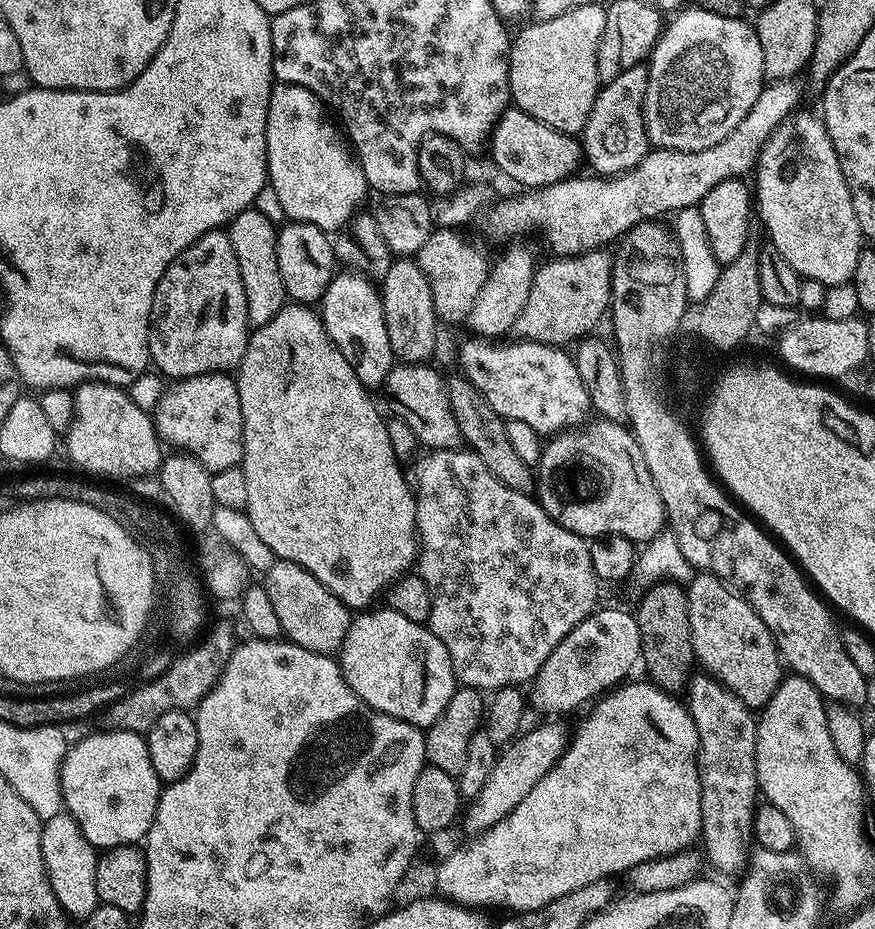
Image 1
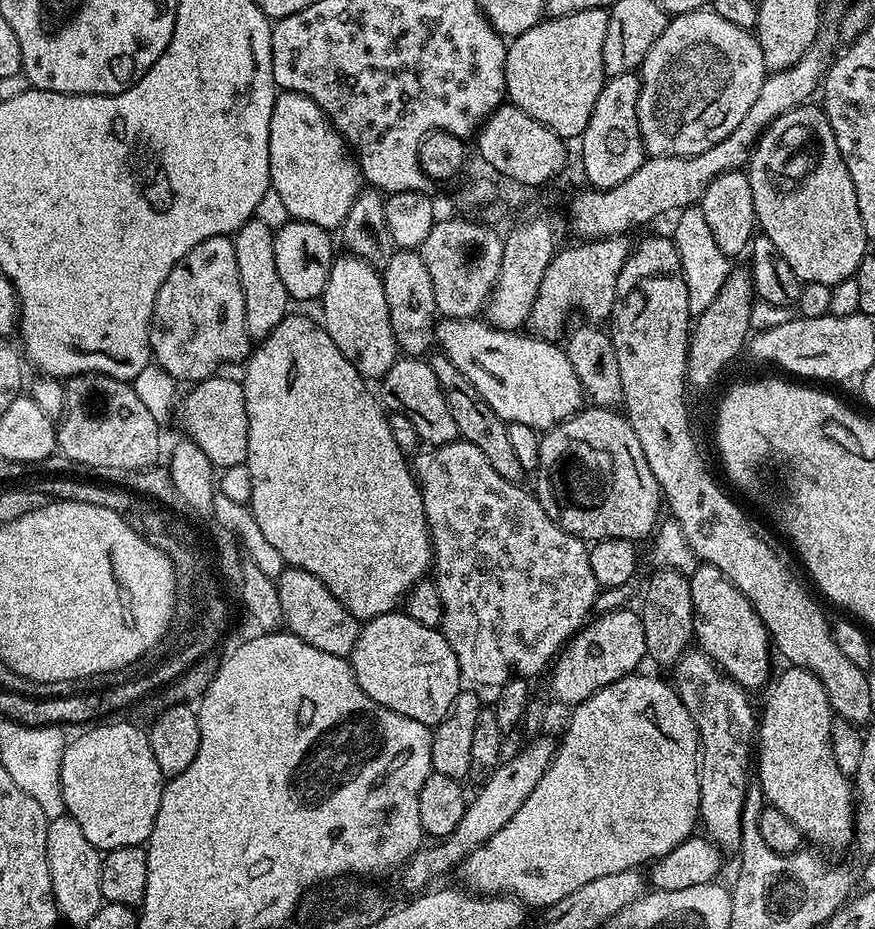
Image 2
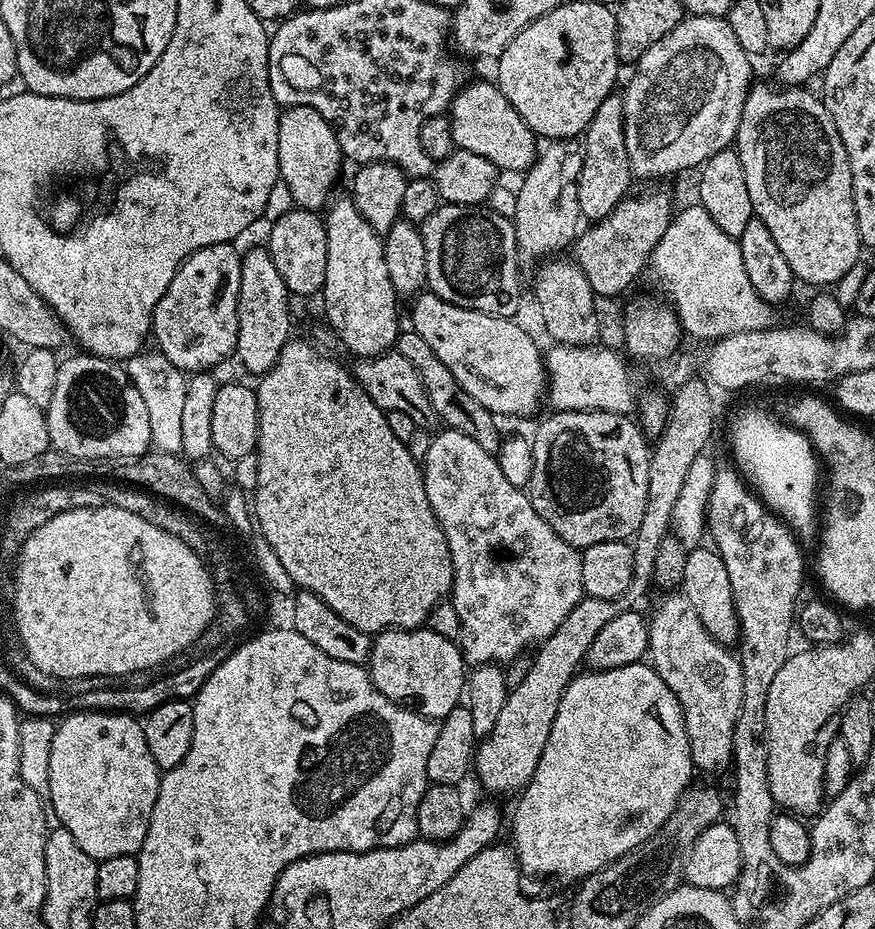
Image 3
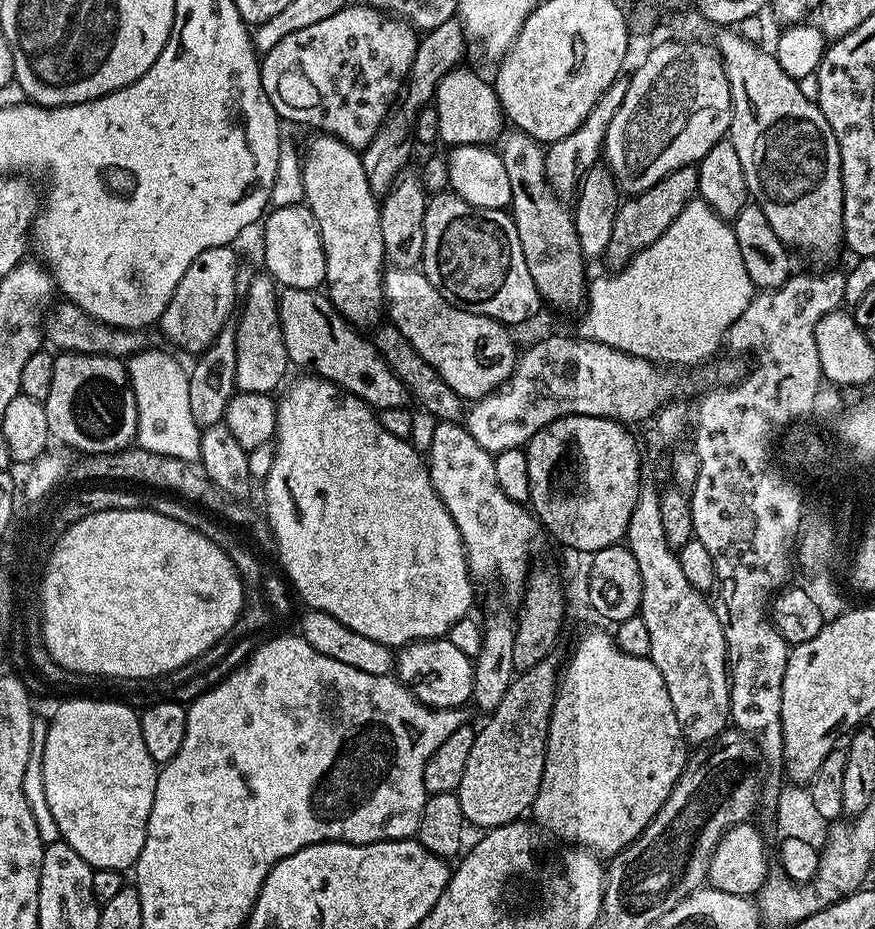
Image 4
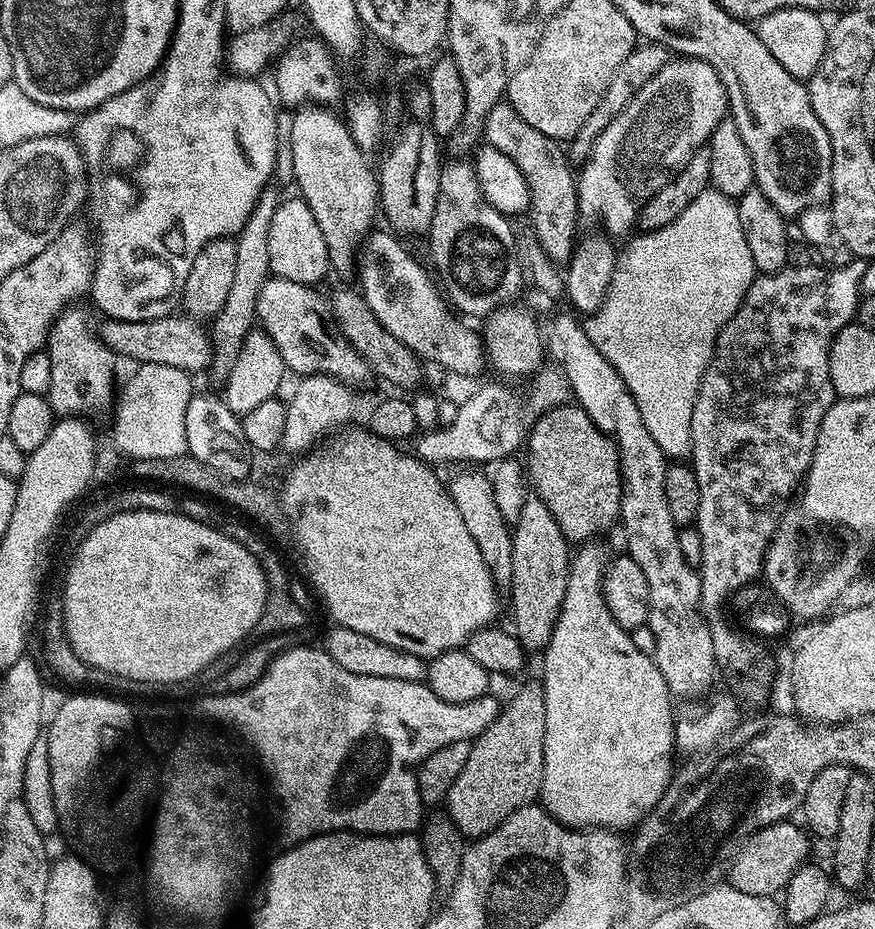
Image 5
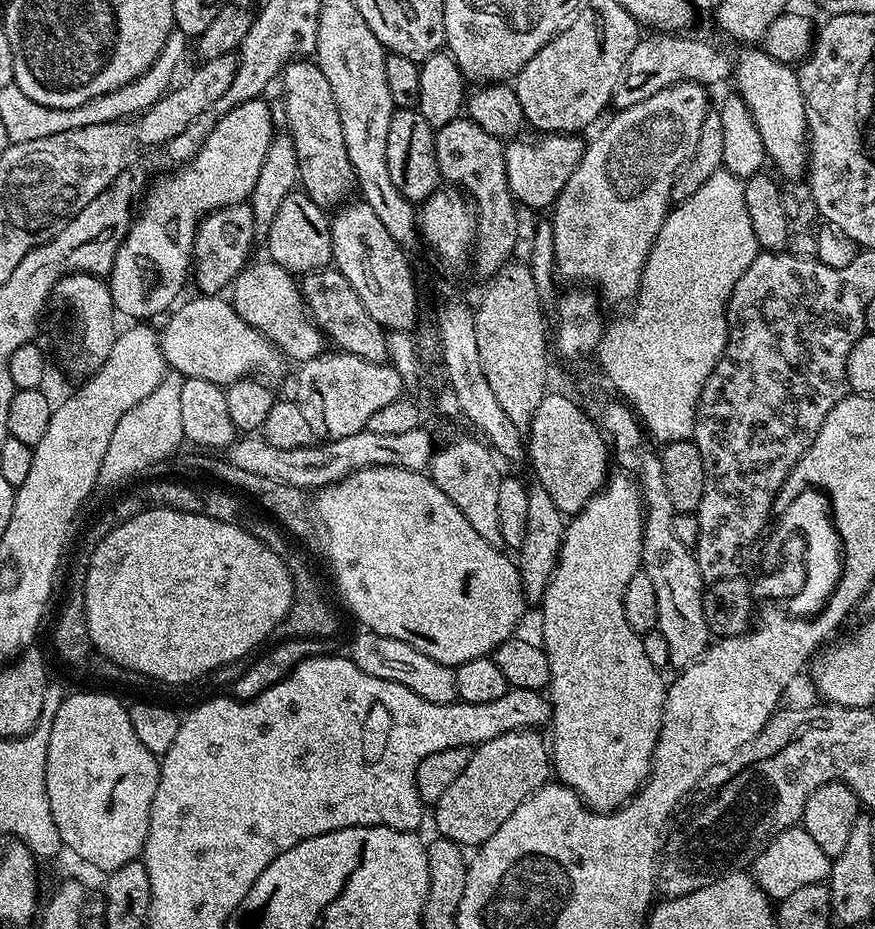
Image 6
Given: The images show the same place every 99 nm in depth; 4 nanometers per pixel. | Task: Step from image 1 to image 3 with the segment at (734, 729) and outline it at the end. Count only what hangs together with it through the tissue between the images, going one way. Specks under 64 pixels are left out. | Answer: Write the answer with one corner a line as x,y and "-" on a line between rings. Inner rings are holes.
668,594
648,620
651,667
670,686
684,715
693,765
704,772
720,772
732,762
734,722
742,702
740,661
702,626
702,618
683,595

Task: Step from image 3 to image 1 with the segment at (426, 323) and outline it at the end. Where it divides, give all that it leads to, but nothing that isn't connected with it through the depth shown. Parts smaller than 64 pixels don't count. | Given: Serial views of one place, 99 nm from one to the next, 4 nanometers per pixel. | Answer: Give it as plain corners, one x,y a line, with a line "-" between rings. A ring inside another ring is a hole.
468,338
468,341
460,348
460,364
464,367
463,375
483,394
486,402
494,406
496,413
503,416
505,421
521,420
526,422
526,426
530,426
541,434
560,434
565,430
572,430
583,425
589,419
587,416
588,412
590,416
590,405
586,386
582,386
582,378
576,369
575,359
569,353
567,356
564,353
567,351
560,346
515,343
504,344
501,348
491,348
488,345
491,343
487,339

